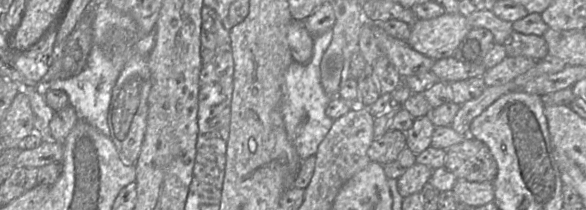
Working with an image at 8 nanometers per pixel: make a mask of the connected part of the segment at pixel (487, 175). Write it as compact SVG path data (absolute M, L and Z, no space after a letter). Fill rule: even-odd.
M467 136L446 150L445 167L457 179L469 182L493 182L498 166L490 149L482 141Z

